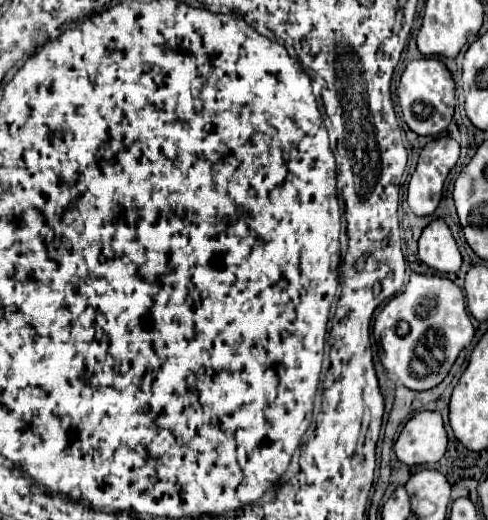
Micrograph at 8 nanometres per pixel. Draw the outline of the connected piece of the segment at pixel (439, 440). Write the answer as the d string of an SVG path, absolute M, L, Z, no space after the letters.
M437 411L415 413L395 441L395 455L405 465L437 463L447 449L447 431Z

